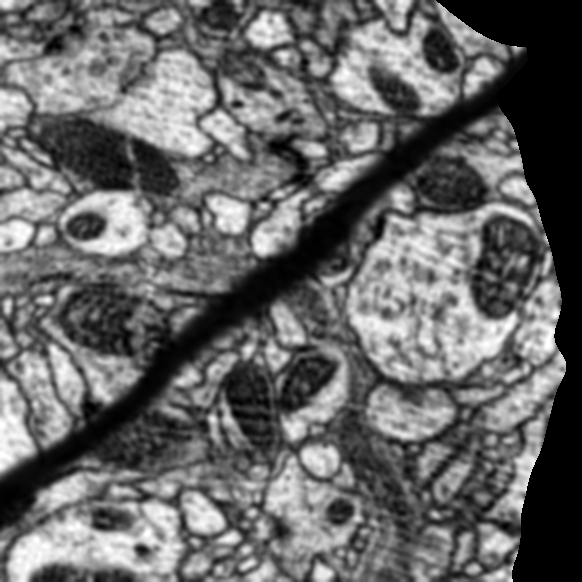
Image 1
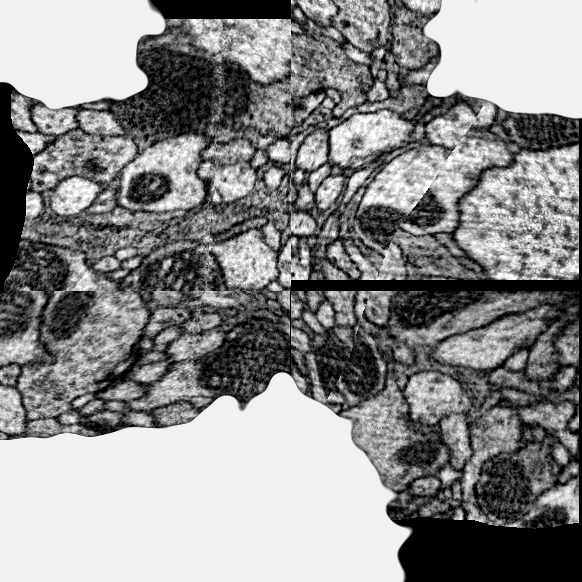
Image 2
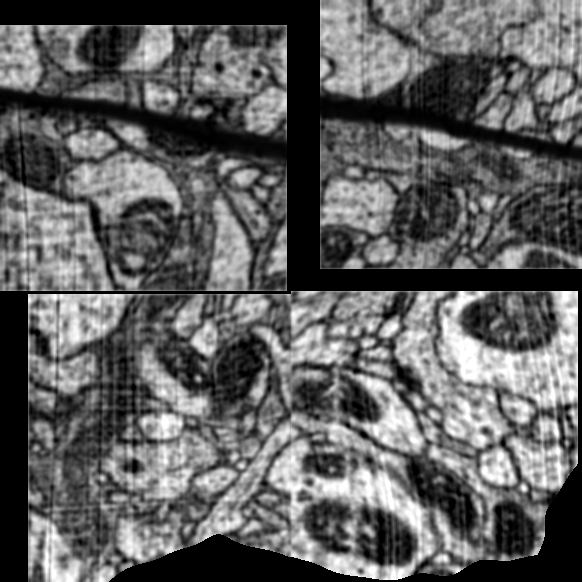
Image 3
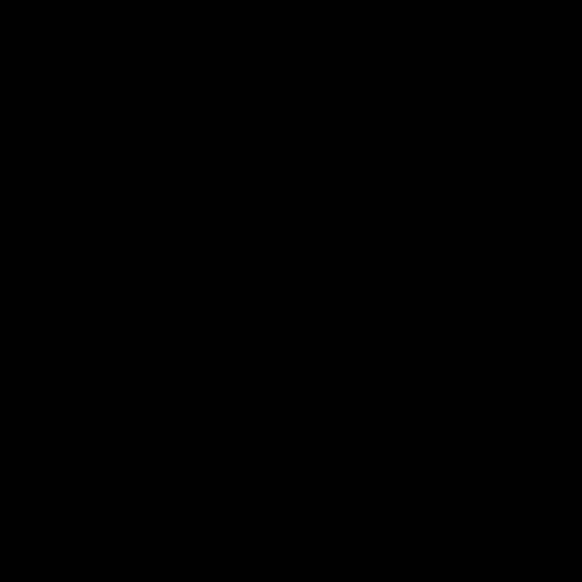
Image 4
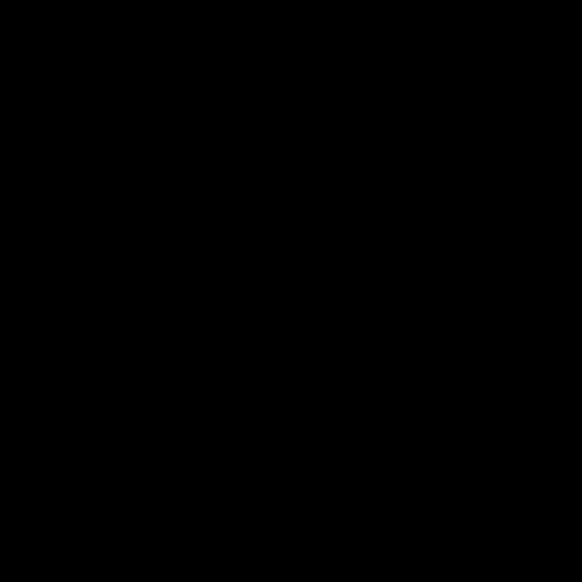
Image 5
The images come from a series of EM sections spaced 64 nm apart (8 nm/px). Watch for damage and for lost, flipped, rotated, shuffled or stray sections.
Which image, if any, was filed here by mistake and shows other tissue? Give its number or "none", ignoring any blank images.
none

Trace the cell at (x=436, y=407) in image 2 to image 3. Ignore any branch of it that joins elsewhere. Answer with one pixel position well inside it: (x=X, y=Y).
(x=160, y=426)

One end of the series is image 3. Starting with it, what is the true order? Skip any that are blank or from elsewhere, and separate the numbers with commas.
3, 1, 2

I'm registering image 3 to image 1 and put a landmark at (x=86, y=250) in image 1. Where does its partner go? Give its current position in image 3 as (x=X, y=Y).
(x=456, y=151)

